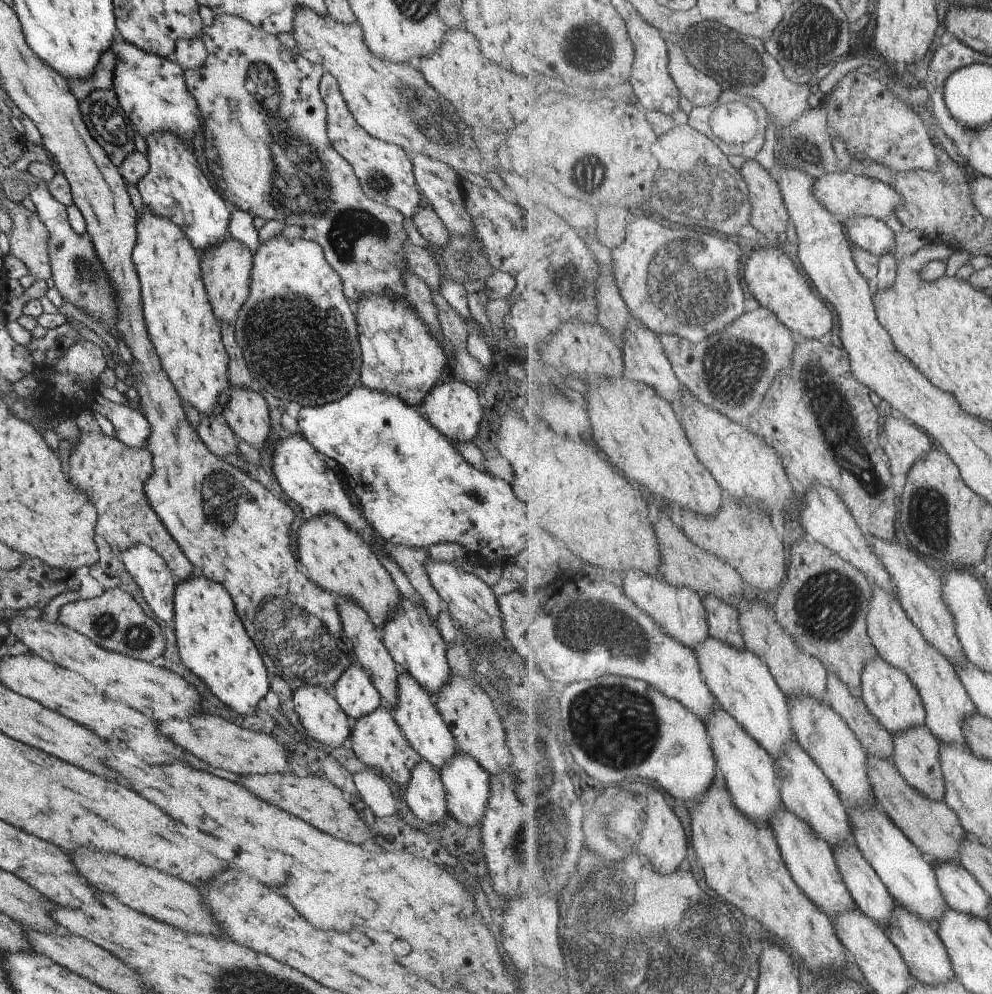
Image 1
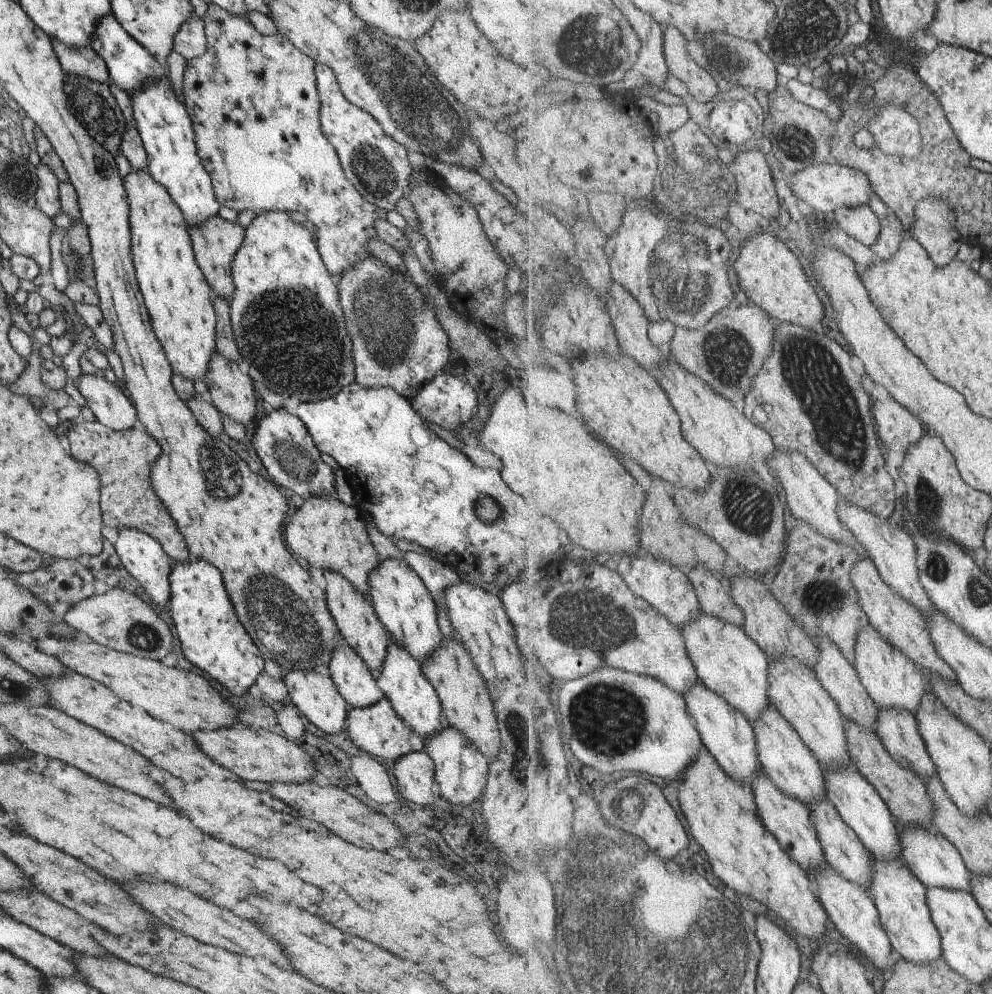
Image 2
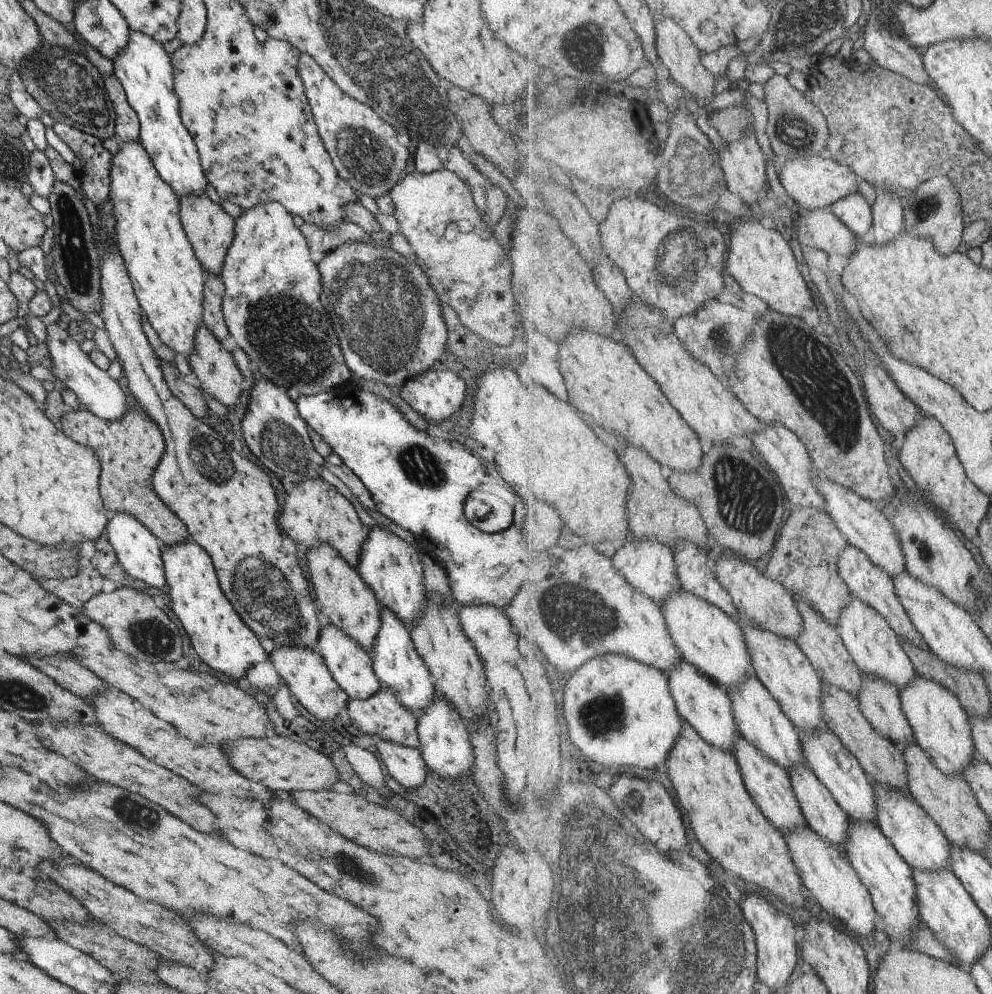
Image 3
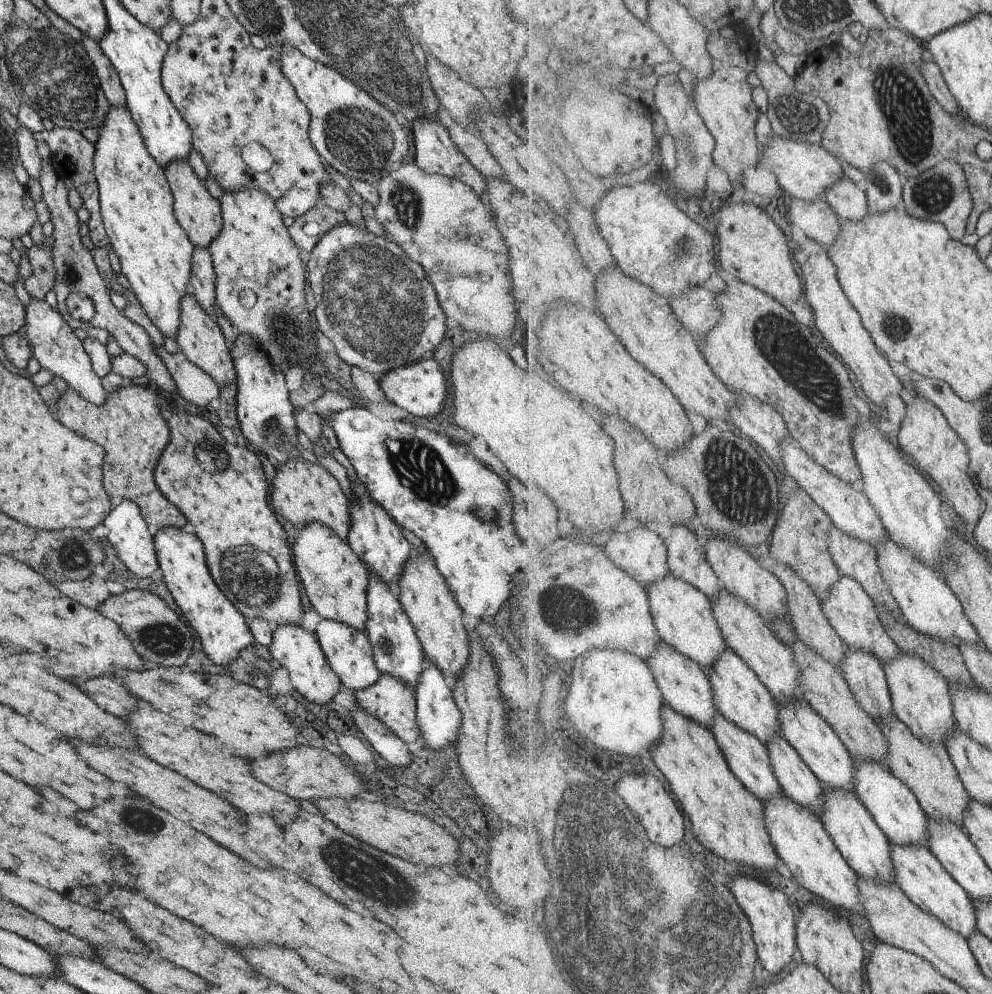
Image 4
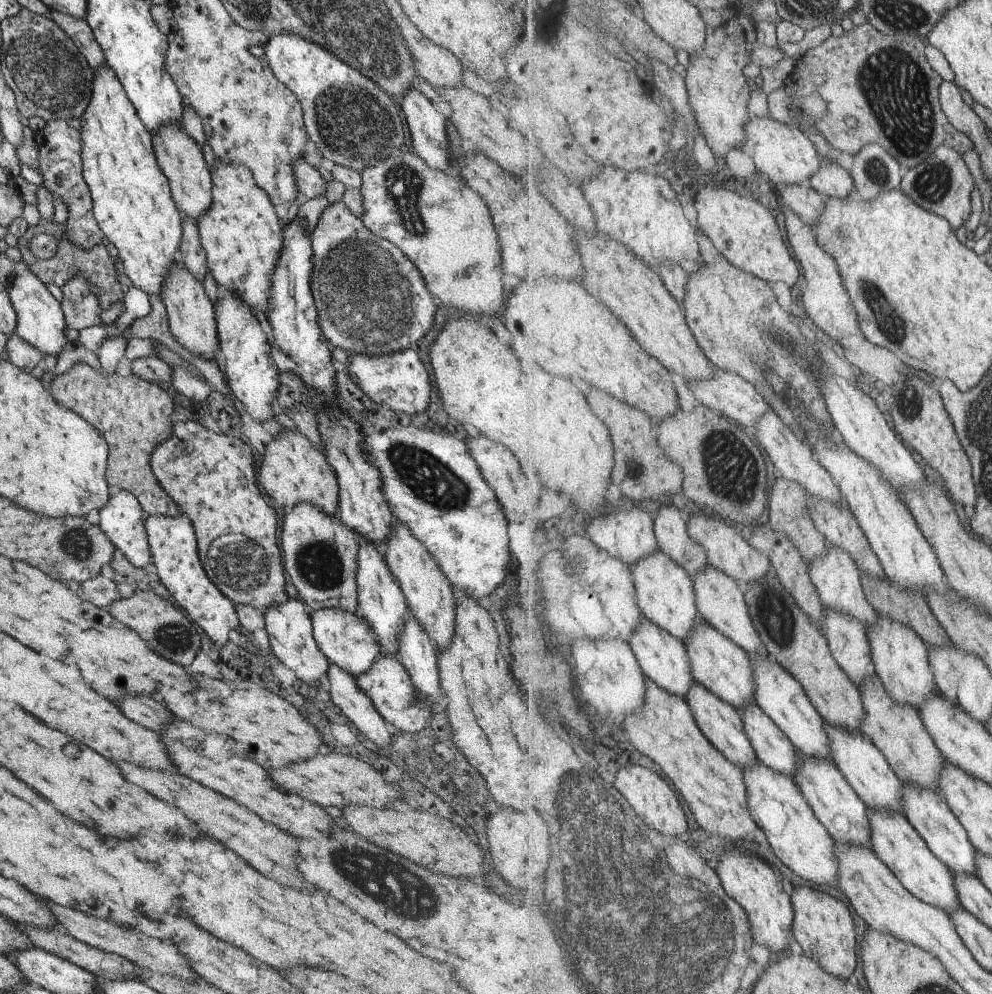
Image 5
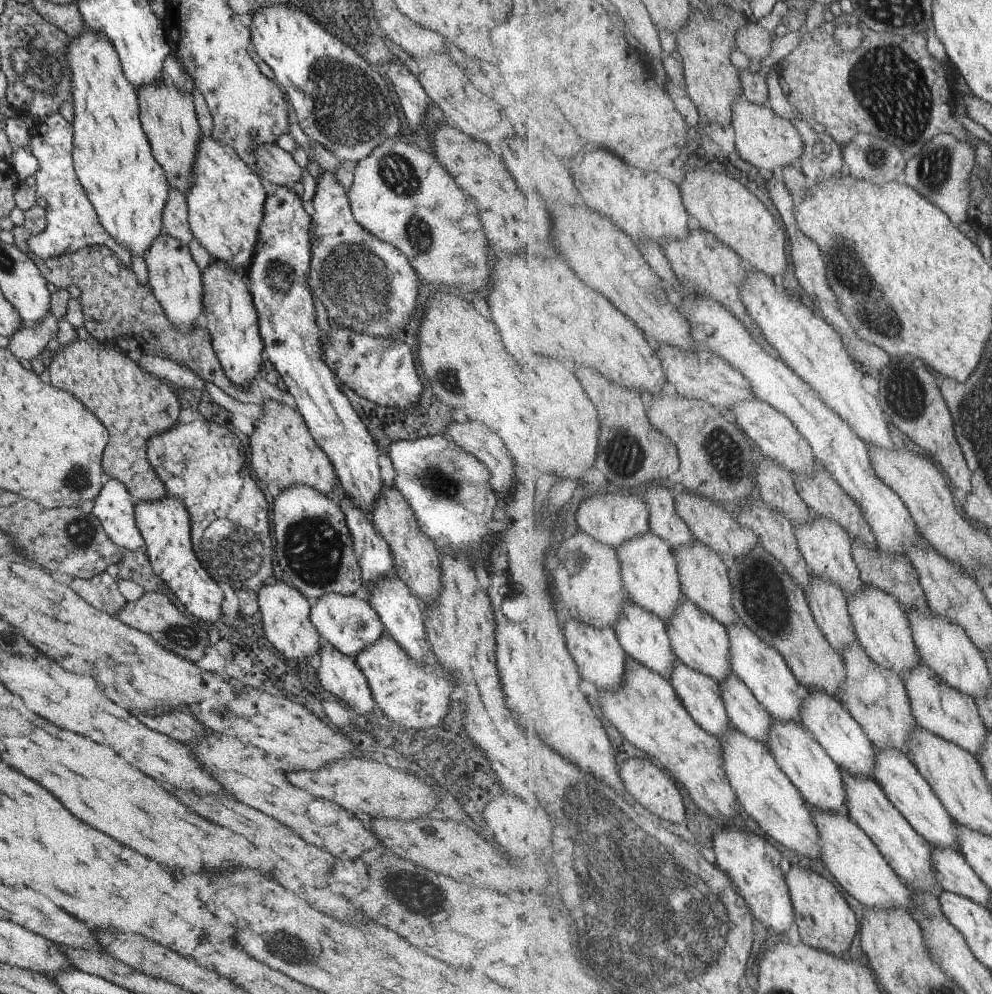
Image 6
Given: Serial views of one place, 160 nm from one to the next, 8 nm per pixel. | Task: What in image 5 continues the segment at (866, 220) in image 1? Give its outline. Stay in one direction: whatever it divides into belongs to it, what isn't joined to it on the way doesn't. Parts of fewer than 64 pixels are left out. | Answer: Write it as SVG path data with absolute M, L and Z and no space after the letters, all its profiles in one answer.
M822 158L821 166L816 174L810 178L809 184L824 198L846 199L856 191L851 172L847 172L843 166L826 158Z

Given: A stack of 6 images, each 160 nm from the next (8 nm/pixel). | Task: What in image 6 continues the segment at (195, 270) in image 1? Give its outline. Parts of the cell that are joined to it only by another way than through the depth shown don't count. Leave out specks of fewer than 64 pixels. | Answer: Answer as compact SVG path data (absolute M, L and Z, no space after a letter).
M83 23L82 31L76 36L71 37L66 44L64 50L64 57L66 65L69 69L69 82L70 91L72 94L72 108L73 108L73 120L71 122L72 128L72 165L77 177L77 180L81 183L83 190L86 192L87 200L91 203L91 206L96 212L98 221L105 231L109 233L109 236L119 244L125 246L130 251L130 254L141 256L151 245L151 241L161 233L162 228L162 208L167 198L168 184L164 170L157 164L157 161L151 154L151 147L143 129L141 128L138 115L138 102L136 94L132 84L125 78L123 71L120 67L118 54L115 52L113 45L109 42L109 39L103 34L97 31L91 30L89 27L85 27Z

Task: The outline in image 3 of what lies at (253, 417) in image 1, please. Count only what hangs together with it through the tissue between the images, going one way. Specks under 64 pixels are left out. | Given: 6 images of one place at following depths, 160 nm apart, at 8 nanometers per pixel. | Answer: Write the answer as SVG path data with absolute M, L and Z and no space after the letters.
M202 322L195 329L193 342L193 348L186 358L190 370L195 373L200 382L200 390L226 407L235 404L239 392L246 386L239 369L233 363L229 347L220 343Z

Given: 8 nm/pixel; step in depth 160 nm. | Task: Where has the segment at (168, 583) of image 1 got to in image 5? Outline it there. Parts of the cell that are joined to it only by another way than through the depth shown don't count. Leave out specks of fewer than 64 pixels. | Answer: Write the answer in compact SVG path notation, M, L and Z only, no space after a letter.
M119 489L117 494L108 496L98 516L98 527L114 548L119 549L133 567L143 568L151 554L143 528L145 513L133 494Z

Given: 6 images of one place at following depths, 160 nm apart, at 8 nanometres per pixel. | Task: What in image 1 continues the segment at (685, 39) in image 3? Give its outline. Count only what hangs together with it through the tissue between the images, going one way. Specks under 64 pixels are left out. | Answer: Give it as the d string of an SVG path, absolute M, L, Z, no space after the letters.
M669 43L670 74L675 80L680 95L685 97L695 107L719 103L721 93L724 92L723 84L709 74L695 68L680 44Z

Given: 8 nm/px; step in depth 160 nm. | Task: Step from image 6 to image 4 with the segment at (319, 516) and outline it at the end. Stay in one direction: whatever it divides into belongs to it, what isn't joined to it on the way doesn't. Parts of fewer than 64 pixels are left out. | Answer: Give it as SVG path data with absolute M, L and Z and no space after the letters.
M309 522L297 531L297 539L291 546L293 552L293 565L295 573L305 596L312 609L321 619L335 620L352 627L354 630L363 631L367 620L367 602L365 602L365 588L367 588L368 572L365 564L351 551L348 543L339 540L329 528L319 522Z

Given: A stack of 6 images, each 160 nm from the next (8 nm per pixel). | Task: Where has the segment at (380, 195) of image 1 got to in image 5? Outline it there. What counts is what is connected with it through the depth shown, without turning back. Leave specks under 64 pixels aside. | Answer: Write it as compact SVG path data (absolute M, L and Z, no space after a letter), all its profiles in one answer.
M296 34L271 35L262 41L261 48L264 52L263 58L267 61L273 76L296 96L302 110L305 132L324 161L331 160L335 165L360 171L382 161L387 155L398 152L403 147L400 107L397 105L395 108L393 98L364 74L357 72L340 58L334 57L329 50L325 50L325 47Z

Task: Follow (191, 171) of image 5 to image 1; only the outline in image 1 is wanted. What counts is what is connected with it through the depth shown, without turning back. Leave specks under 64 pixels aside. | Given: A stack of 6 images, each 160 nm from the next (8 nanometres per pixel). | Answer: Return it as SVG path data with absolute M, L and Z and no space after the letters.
M229 237L227 240L217 242L215 246L209 246L199 258L202 284L215 320L234 326L237 312L249 296L249 272L252 262L249 250Z

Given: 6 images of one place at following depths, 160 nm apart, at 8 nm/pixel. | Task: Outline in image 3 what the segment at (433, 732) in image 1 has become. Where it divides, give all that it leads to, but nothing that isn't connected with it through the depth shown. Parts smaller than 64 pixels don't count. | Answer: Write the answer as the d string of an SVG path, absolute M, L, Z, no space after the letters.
M379 606L380 627L378 634L373 638L369 652L373 672L383 687L389 687L396 699L418 717L424 706L432 701L434 694L433 683L425 663L417 654L412 643L410 632L401 619L393 611Z

